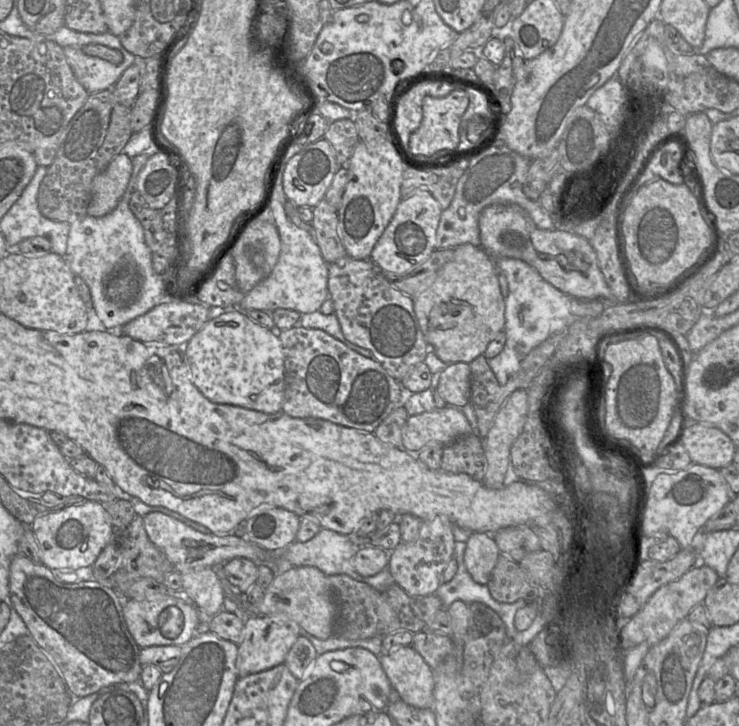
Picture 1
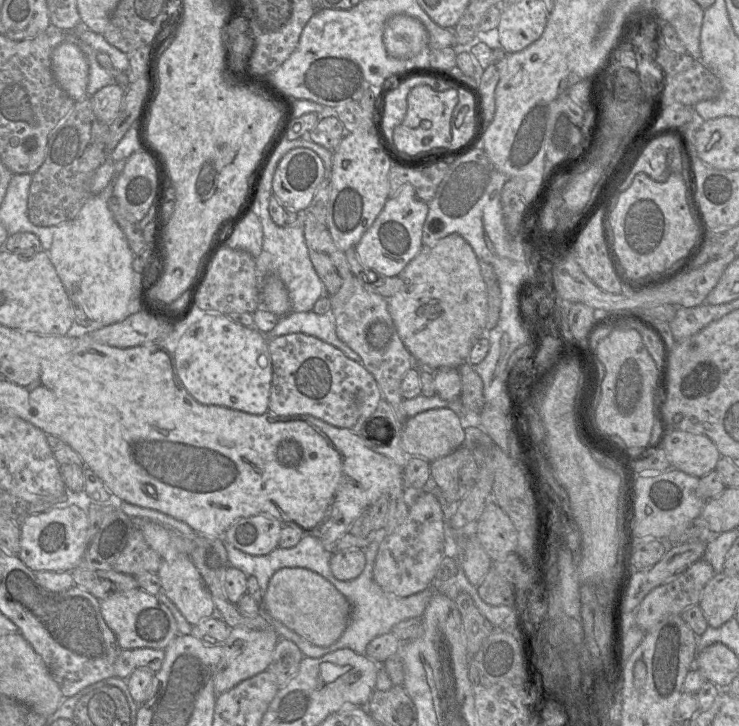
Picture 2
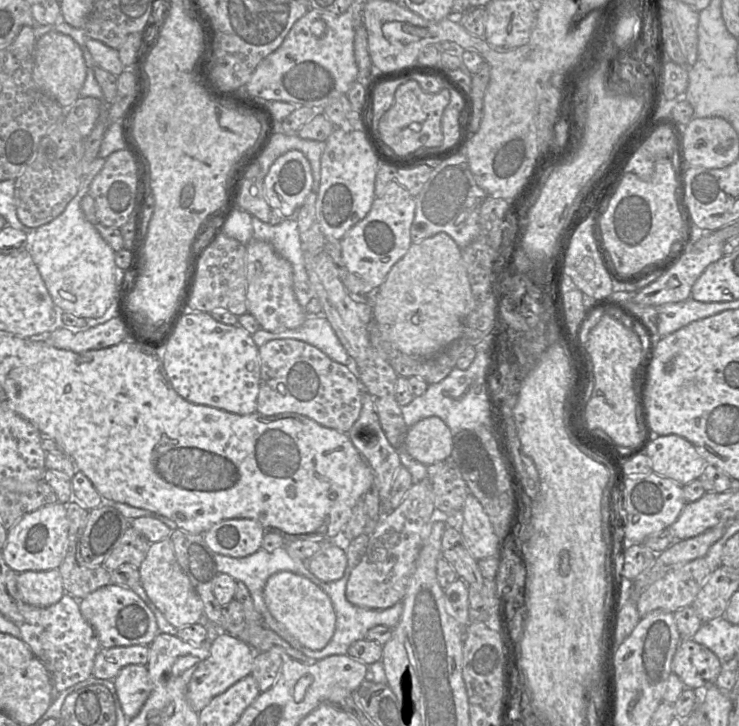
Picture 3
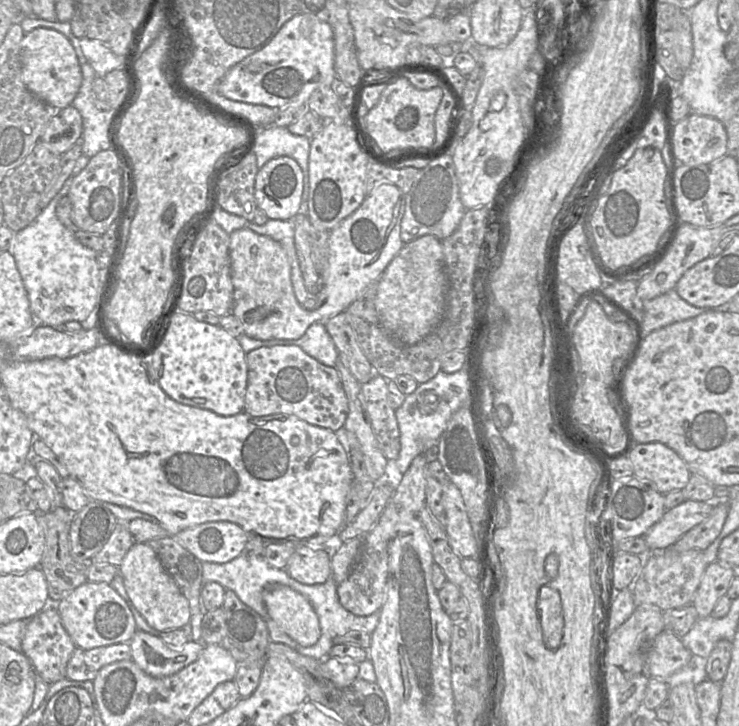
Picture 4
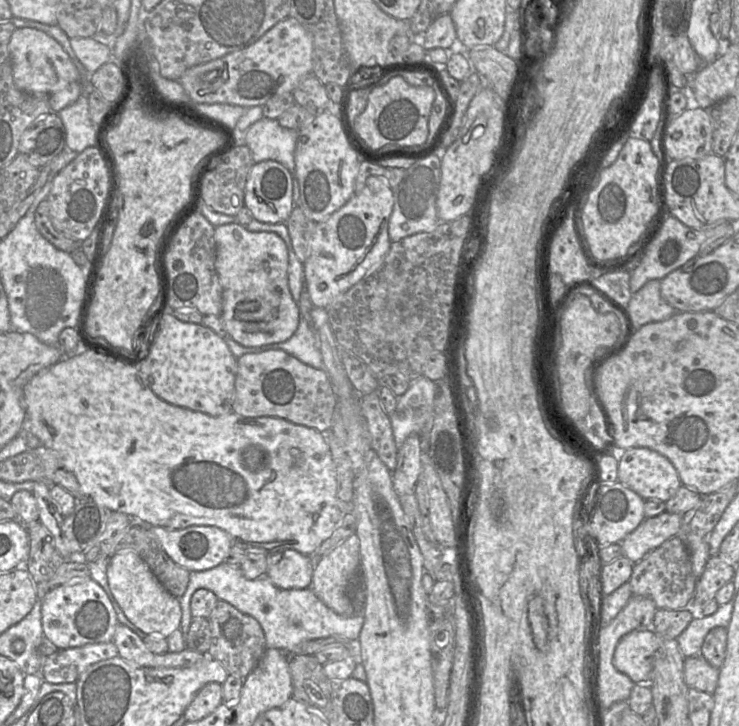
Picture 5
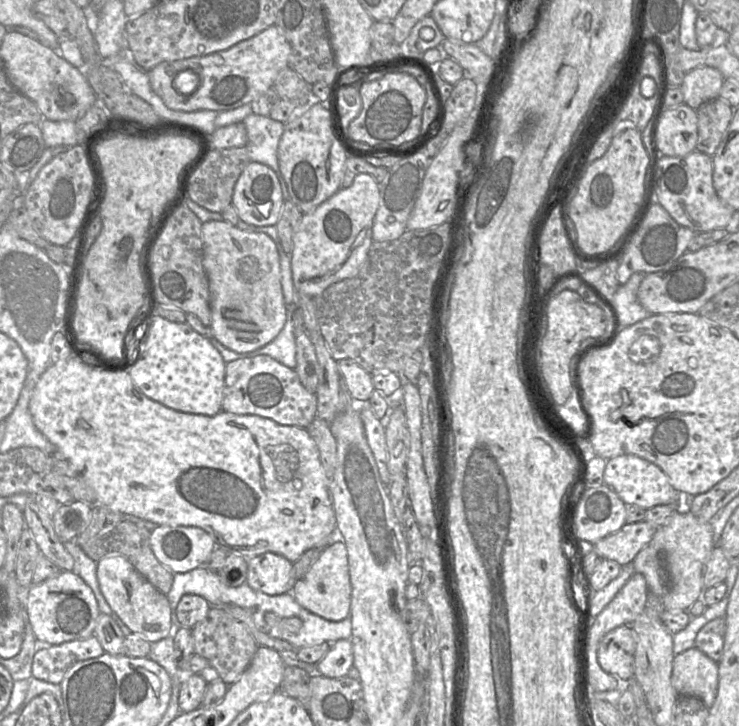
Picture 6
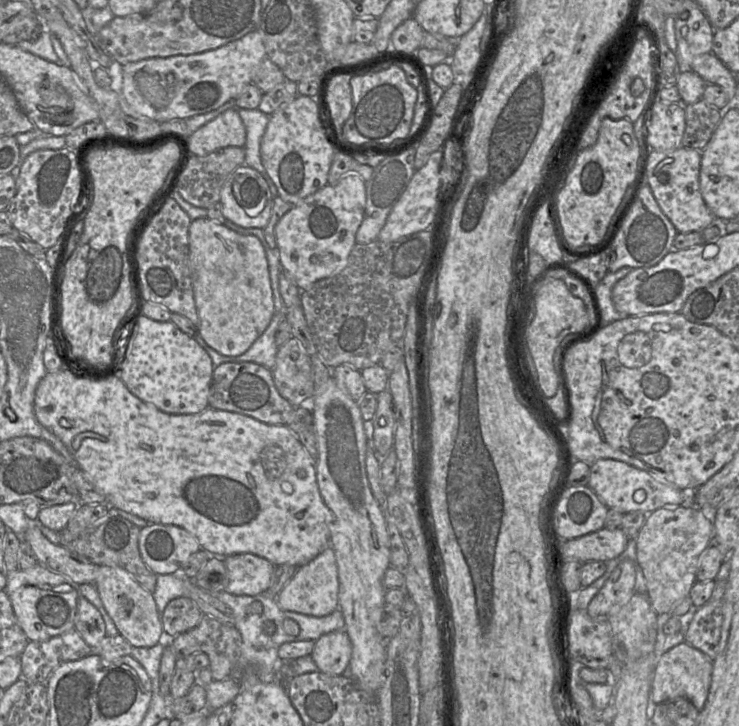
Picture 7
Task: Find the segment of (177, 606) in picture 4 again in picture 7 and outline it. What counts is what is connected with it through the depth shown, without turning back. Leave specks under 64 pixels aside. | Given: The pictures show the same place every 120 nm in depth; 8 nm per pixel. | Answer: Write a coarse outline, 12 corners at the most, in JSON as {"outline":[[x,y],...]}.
{"outline":[[99,566],[94,585],[132,647],[165,637],[152,593],[119,567]]}

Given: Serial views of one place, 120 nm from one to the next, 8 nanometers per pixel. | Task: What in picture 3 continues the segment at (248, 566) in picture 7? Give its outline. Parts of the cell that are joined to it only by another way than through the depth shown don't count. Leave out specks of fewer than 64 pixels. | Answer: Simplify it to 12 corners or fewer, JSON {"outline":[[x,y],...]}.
{"outline":[[325,545],[304,561],[323,582],[341,579],[346,551]]}

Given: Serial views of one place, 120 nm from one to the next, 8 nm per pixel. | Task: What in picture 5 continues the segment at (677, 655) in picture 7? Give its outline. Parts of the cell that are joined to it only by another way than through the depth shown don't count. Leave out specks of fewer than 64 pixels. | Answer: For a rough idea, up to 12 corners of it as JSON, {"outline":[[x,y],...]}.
{"outline":[[702,655],[684,660],[689,689],[713,695],[719,671]]}

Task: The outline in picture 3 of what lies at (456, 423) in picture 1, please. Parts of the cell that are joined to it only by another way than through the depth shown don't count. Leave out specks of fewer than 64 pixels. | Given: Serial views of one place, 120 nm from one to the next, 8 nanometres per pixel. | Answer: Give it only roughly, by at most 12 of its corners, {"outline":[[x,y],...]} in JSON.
{"outline":[[439,417],[407,429],[403,449],[428,466],[449,458],[453,434]]}

